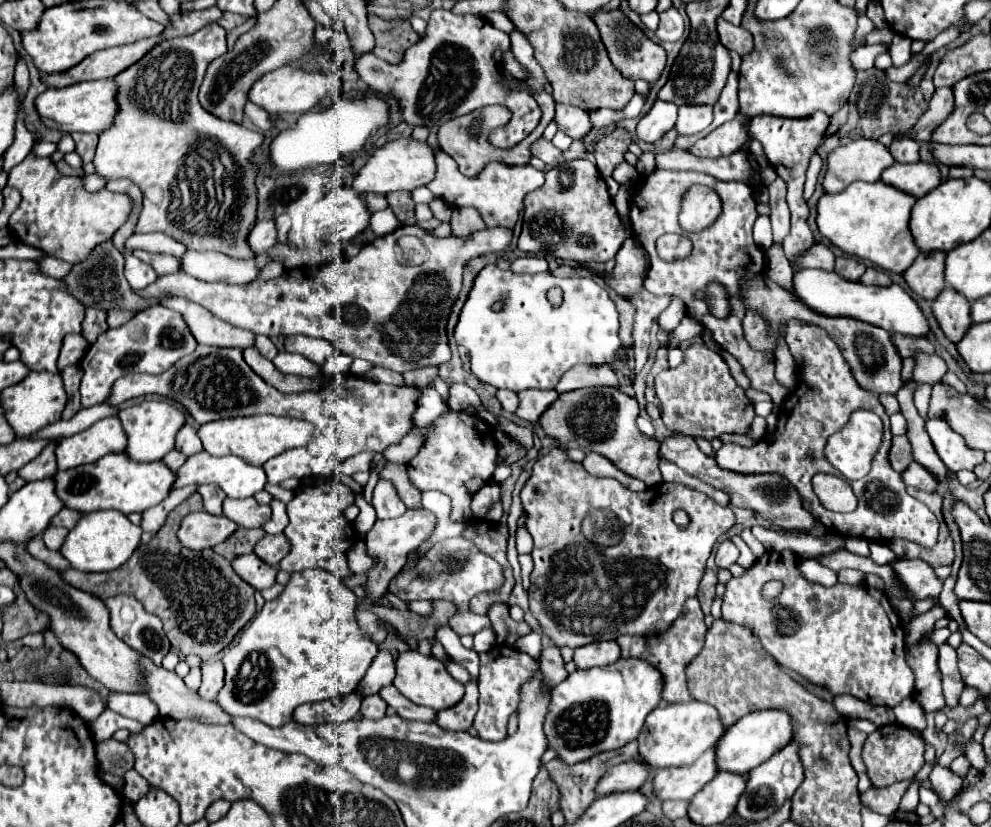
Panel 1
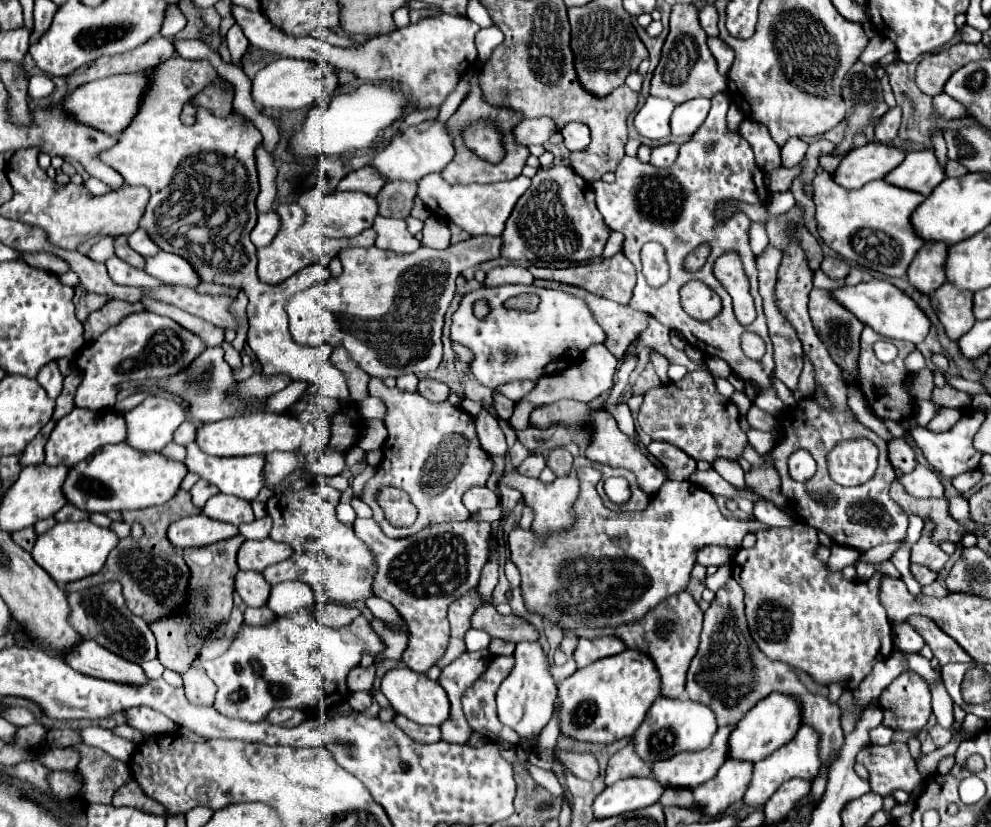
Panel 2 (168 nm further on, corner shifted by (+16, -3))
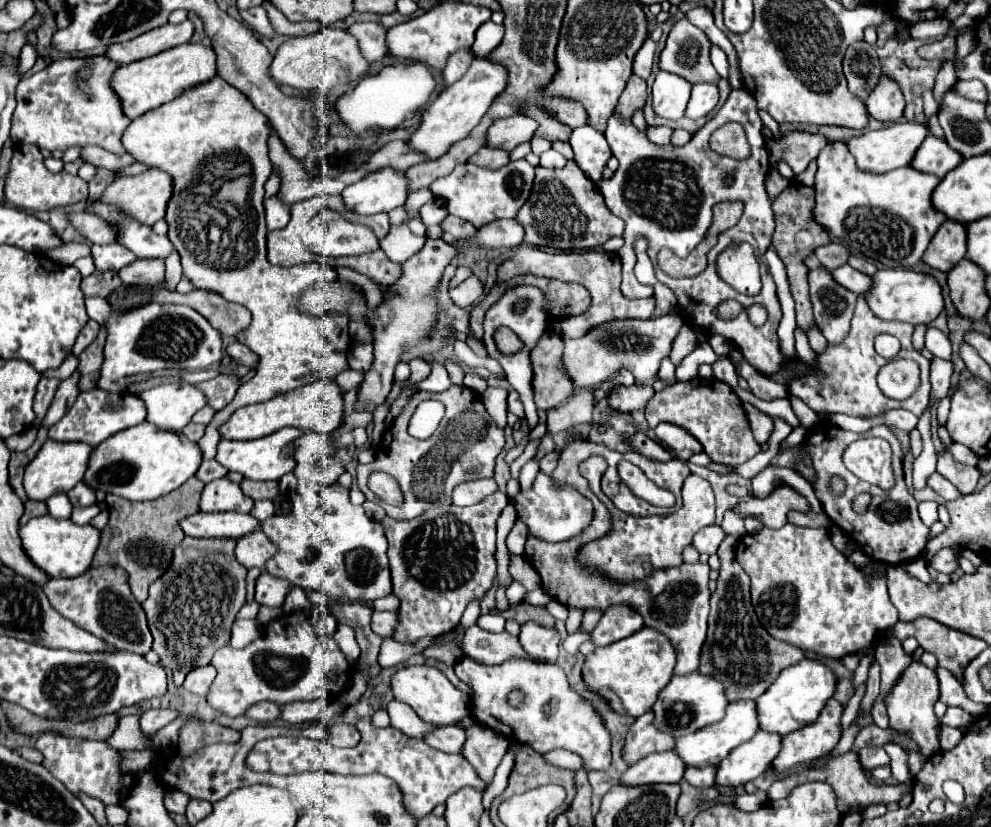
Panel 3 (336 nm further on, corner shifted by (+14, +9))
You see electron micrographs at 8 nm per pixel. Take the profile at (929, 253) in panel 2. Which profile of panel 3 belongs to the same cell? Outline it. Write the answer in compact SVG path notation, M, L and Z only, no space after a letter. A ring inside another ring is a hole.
M948 219L946 223L942 223L938 233L930 241L930 247L926 249L922 261L928 263L932 269L950 271L964 255L966 255L966 225Z

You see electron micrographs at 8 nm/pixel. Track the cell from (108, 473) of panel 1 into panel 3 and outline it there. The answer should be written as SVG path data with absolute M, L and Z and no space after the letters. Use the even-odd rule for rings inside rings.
M144 421L136 427L112 435L106 449L104 445L98 445L90 457L84 481L104 493L114 493L130 501L148 501L178 489L182 483L196 475L200 463L202 449L198 443L190 441L182 431L162 431Z

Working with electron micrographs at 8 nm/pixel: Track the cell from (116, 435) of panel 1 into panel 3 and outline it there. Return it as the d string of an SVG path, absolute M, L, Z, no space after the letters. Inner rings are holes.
M102 389L84 391L78 395L76 403L66 411L66 415L50 427L50 439L54 441L84 441L92 447L106 441L110 435L134 427L146 419L146 405L138 395L132 393L110 393Z

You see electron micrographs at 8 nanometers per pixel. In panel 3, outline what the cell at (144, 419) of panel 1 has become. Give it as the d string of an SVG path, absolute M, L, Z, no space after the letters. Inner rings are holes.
M186 383L158 385L142 391L140 397L148 409L146 421L166 431L184 429L192 421L192 415L208 403L206 395L198 387Z

